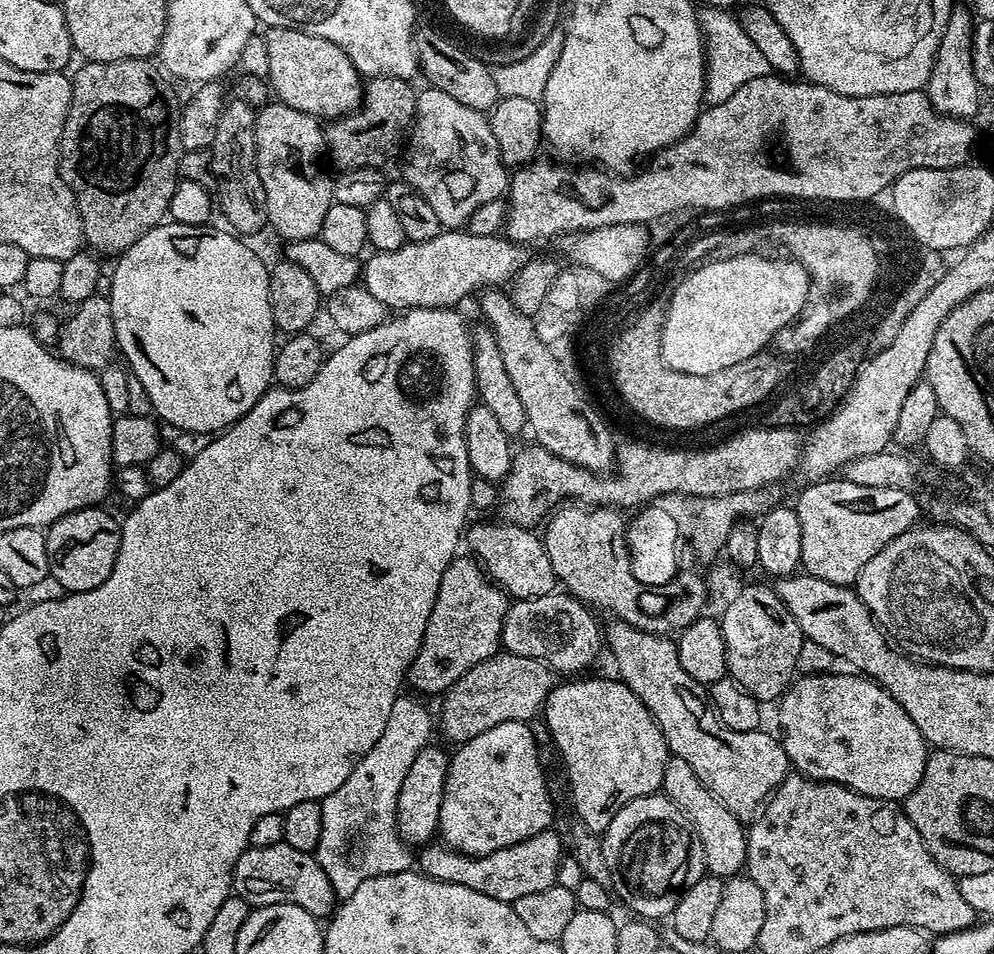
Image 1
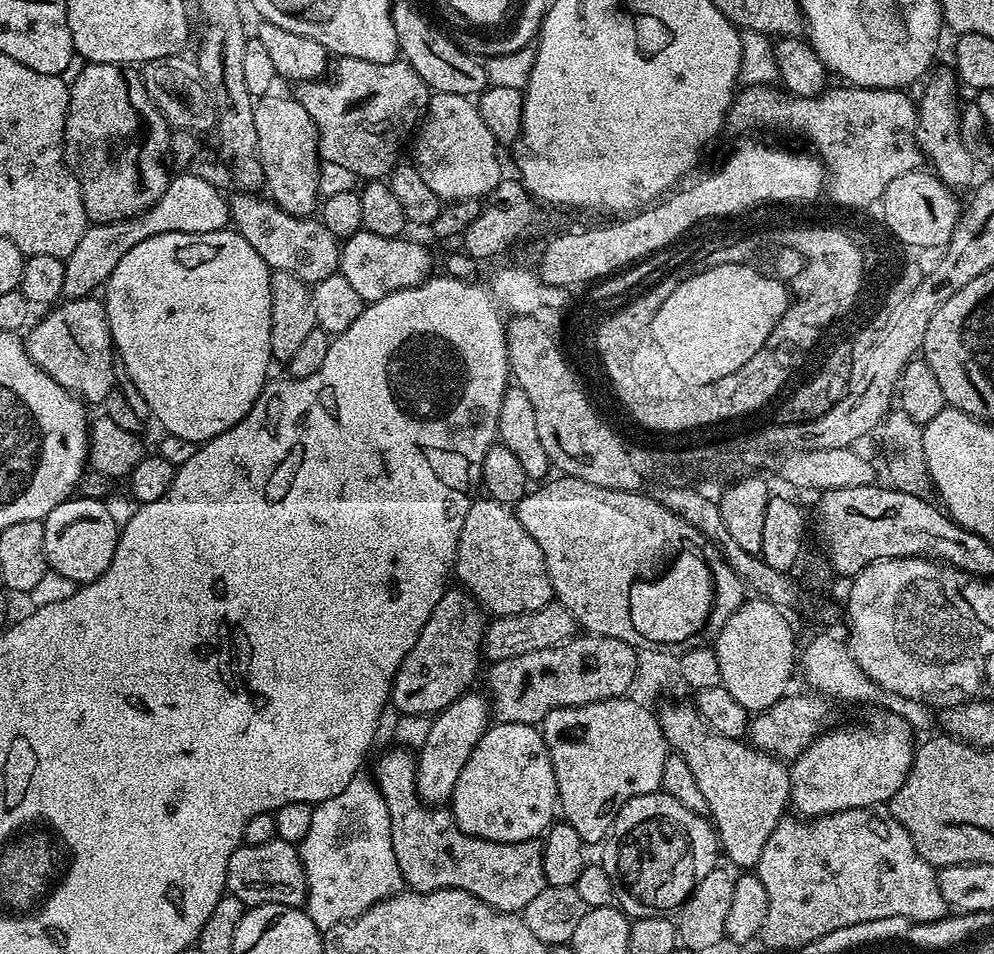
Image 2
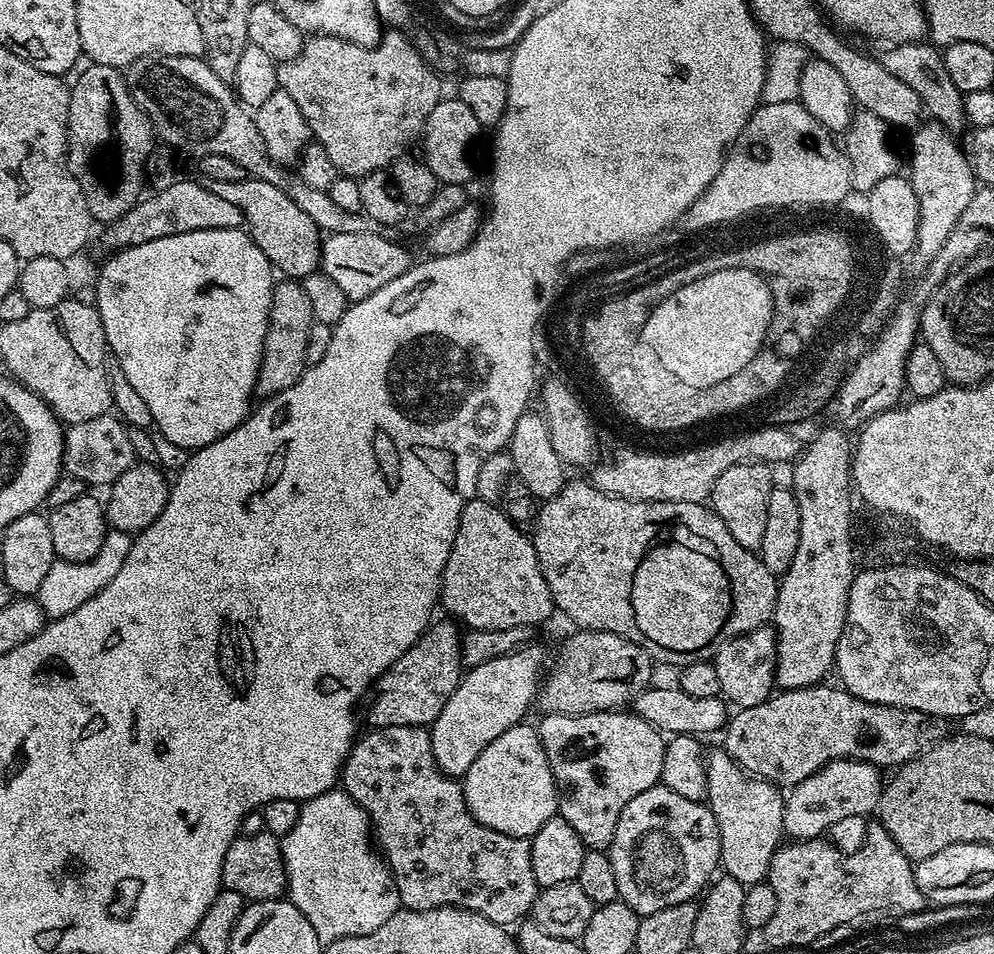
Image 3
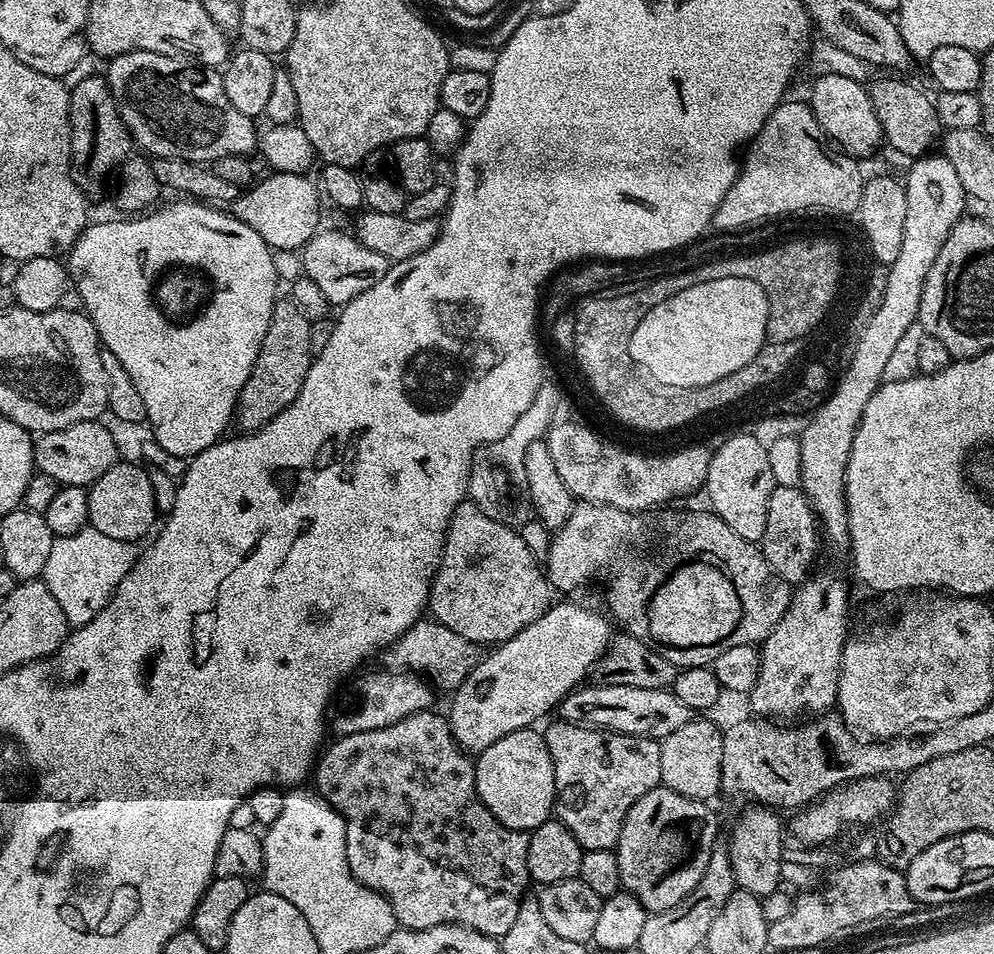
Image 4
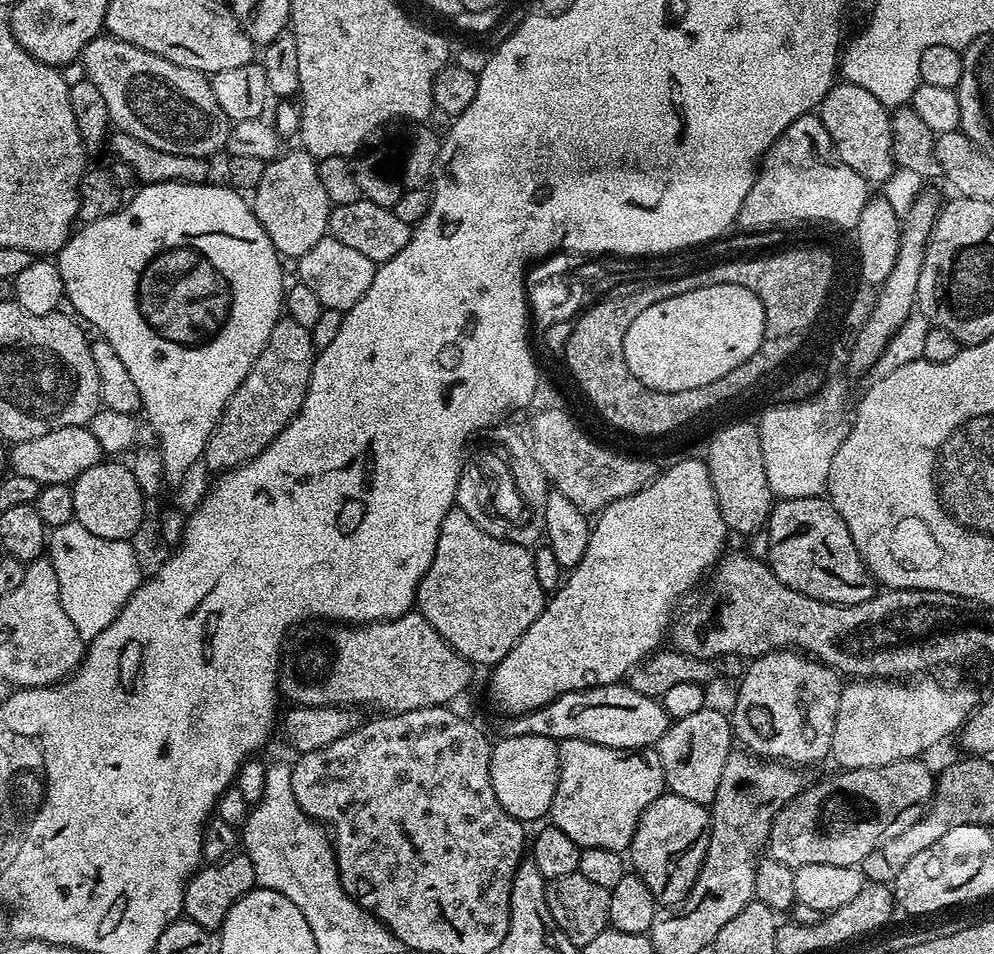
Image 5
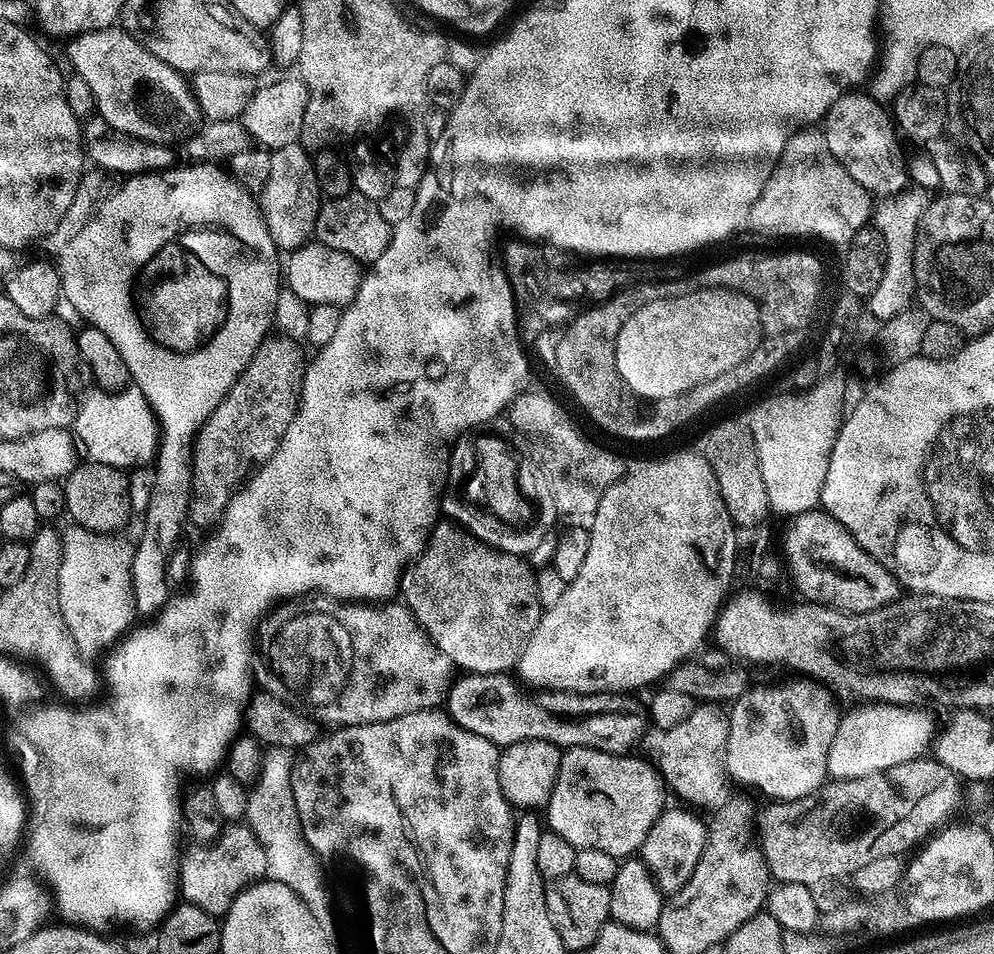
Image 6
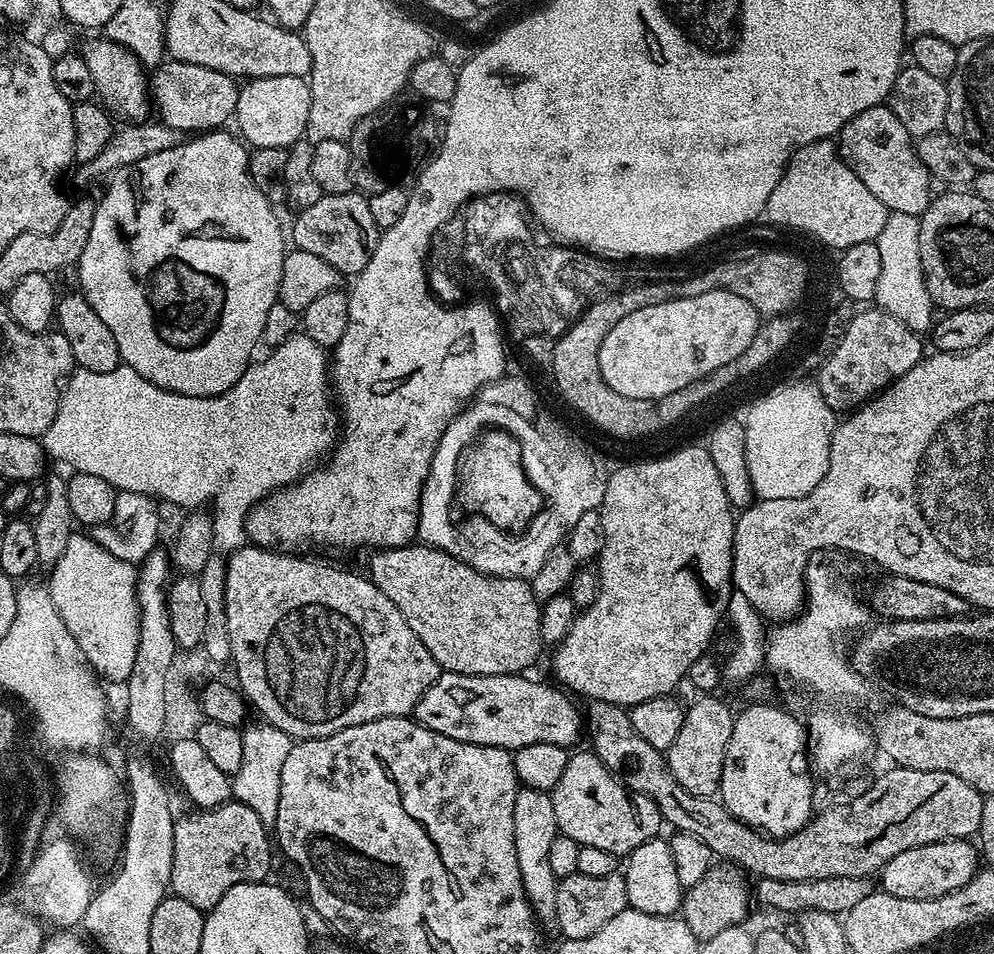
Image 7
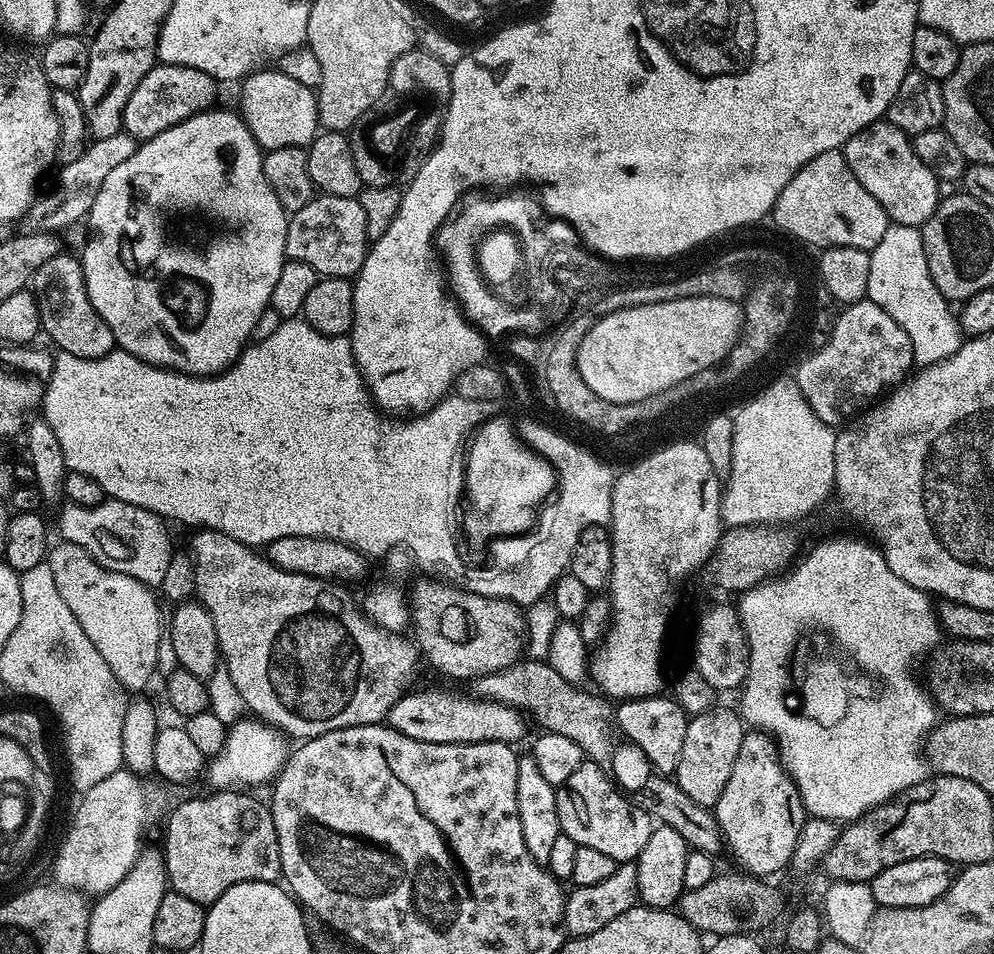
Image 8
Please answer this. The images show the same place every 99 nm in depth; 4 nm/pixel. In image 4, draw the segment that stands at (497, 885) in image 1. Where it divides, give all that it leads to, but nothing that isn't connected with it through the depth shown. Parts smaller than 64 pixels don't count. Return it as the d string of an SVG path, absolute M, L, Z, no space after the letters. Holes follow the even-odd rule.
M429 710L427 712L419 712L418 714L410 714L410 718L402 718L402 722L394 722L394 726L382 726L382 730L366 730L366 734L350 734L349 736L342 736L333 739L333 744L329 743L327 747L323 749L317 759L314 769L314 785L315 791L321 798L324 799L330 806L334 806L342 814L342 818L346 822L346 858L348 859L348 865L350 870L354 874L354 878L358 882L362 882L366 887L373 888L374 891L380 892L390 902L390 906L394 910L396 915L396 922L400 928L409 928L410 930L426 930L427 928L433 928L439 924L461 924L467 928L473 928L478 930L482 934L487 936L494 936L497 938L503 938L506 934L506 930L510 930L510 926L514 926L514 918L518 918L518 906L526 899L526 893L524 892L530 885L530 877L528 874L528 867L526 866L526 850L528 849L529 833L519 832L513 828L507 828L502 826L502 822L498 822L498 818L494 818L494 814L490 814L490 810L486 810L486 806L481 802L479 797L476 796L476 765L473 757L469 753L465 752L461 748L460 743L454 738L454 734L450 730L448 725L447 715L436 713L436 710Z

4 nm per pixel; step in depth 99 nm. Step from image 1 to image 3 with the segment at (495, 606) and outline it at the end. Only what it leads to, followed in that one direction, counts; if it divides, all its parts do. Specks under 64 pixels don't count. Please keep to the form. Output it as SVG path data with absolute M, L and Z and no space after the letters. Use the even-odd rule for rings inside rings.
M437 619L417 644L410 646L410 650L406 650L402 658L394 661L376 679L370 692L370 699L367 701L368 720L372 728L386 726L422 728L432 725L438 714L442 714L442 706L446 706L446 698L454 694L462 675L461 629L456 629L457 625L451 619L443 619Z

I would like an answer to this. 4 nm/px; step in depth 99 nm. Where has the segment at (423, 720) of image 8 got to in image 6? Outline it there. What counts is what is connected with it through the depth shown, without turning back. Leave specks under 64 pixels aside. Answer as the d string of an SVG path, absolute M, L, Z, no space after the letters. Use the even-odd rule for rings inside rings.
M464 674L453 683L446 697L446 713L453 723L498 746L545 740L562 750L597 748L624 754L646 728L646 716L628 694L611 692L549 692L529 690L515 684L508 674Z

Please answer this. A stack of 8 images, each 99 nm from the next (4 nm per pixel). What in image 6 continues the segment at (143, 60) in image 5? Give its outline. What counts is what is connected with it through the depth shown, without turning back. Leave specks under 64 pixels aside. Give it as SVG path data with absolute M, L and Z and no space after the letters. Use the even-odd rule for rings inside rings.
M120 26L83 32L80 36L71 37L67 44L66 51L74 62L76 75L82 78L82 82L86 82L86 86L90 86L90 94L96 103L95 111L106 122L110 122L112 128L122 130L139 140L169 143L170 138L192 117L199 115L199 108L187 79L149 51L143 41L138 42L130 33L123 32Z

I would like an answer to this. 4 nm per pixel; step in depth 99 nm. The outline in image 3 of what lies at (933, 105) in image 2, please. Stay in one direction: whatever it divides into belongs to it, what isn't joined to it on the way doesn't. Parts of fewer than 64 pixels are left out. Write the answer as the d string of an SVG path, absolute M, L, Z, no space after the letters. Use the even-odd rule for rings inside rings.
M921 123L911 133L911 136L912 172L910 171L910 179L919 212L914 252L915 255L921 256L921 261L927 262L938 254L938 250L942 250L946 238L950 238L950 230L954 230L958 218L962 218L962 210L970 206L978 190L978 181L968 161L968 153L958 143L957 137L941 124Z

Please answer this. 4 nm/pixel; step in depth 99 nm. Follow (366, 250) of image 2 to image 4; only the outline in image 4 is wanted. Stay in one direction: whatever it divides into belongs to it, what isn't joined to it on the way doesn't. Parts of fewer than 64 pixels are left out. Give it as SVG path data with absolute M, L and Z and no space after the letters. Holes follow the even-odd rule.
M332 228L329 232L317 231L309 238L308 243L302 248L304 254L303 275L309 276L314 282L318 282L318 290L326 294L329 305L343 306L358 294L370 290L374 282L378 282L388 272L390 261L370 246L362 246L351 231L339 232Z

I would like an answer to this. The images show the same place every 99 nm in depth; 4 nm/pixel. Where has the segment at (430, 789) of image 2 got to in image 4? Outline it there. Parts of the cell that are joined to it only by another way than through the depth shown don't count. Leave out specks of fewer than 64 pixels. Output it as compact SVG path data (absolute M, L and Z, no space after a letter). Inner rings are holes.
M553 603L514 638L495 645L489 656L481 655L466 682L451 693L452 705L446 709L448 725L461 748L469 754L484 752L498 738L533 727L535 720L542 719L568 693L581 687L614 639L613 625L601 612L584 604Z

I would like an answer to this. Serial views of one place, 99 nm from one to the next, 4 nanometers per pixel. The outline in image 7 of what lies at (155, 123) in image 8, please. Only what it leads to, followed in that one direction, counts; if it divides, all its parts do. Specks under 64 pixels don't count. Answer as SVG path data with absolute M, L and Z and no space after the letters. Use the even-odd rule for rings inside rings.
M171 58L165 59L150 76L151 103L159 123L181 134L199 134L220 130L233 119L241 85L235 79L206 66L194 66ZM157 71L157 72L156 72Z

